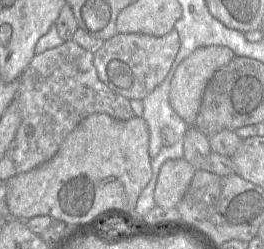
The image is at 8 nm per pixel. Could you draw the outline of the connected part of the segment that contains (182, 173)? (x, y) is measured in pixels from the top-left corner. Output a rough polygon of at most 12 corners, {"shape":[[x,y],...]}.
{"shape":[[184,158],[166,160],[154,201],[176,208],[196,169]]}

